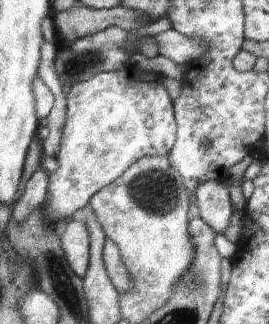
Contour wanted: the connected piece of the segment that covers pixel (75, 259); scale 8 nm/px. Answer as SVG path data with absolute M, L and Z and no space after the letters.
M70 220L61 231L66 257L72 269L86 279L92 261L91 233L84 220Z

